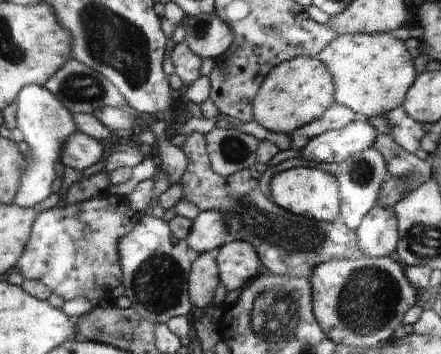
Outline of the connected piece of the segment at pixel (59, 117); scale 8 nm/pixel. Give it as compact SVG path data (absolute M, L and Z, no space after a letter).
M38 84L28 85L18 99L19 129L32 153L28 169L22 177L22 186L17 196L17 203L22 207L36 207L52 195L54 180L58 177L58 165L62 163L62 153L66 143L78 133L78 123L72 111L50 89Z

